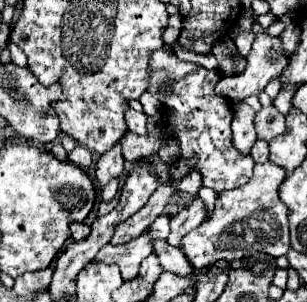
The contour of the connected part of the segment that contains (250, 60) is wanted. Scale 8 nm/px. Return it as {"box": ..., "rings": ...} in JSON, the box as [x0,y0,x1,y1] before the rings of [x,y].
{"box":[215,32,287,100],"rings":[[[259,32],[249,56],[245,58],[245,70],[235,78],[221,78],[215,86],[215,92],[221,96],[229,96],[231,100],[243,100],[251,94],[259,96],[269,84],[269,80],[273,80],[285,70],[285,56],[287,54],[279,36]]]}

